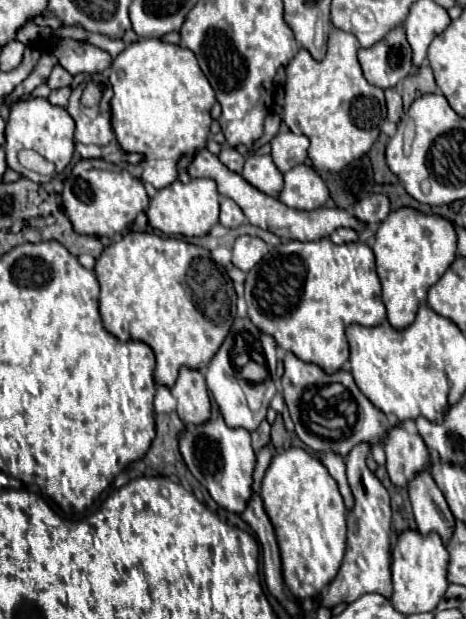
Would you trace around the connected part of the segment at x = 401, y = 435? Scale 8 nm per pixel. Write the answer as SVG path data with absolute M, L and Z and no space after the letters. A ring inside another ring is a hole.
M395 424L385 438L385 454L387 454L387 472L395 486L407 486L407 482L421 470L429 468L429 450L421 436L411 436L401 424Z

